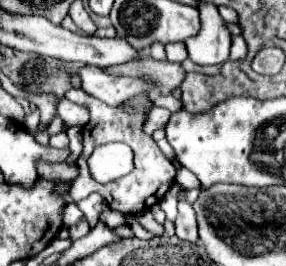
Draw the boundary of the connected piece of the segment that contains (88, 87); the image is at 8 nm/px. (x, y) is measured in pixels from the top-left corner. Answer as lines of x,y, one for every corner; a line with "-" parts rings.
84,65
78,69
78,77
82,81
82,91
104,101
106,105
120,105
124,99
132,99
132,95
140,95
142,91
154,93
156,89
152,83
144,79
128,79
128,77
114,77
104,73
100,67

